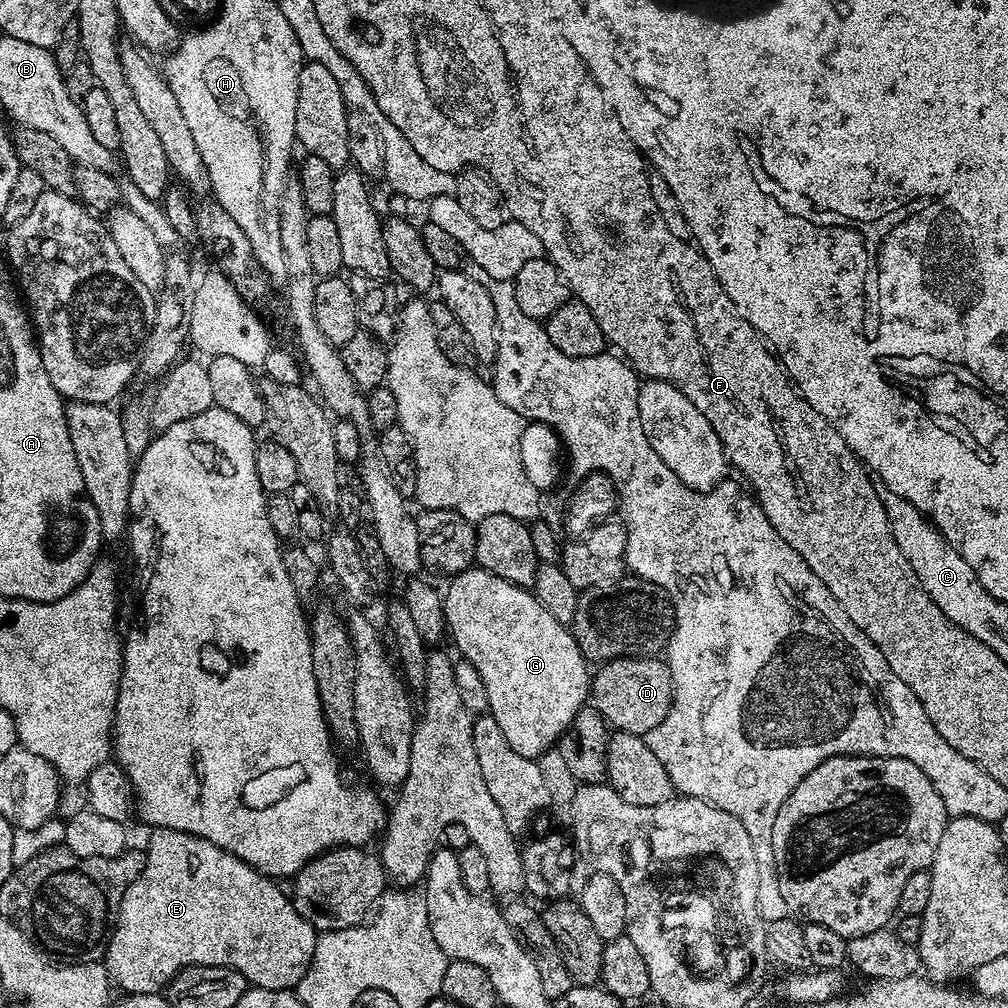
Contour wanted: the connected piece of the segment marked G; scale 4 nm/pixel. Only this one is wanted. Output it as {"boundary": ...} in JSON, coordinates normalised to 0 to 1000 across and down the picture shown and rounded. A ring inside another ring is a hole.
{"boundary":[[[475,562],[455,567],[443,579],[444,588],[441,586],[438,591],[442,627],[446,635],[448,631],[459,654],[465,655],[470,665],[474,665],[482,681],[484,706],[494,716],[498,728],[502,728],[502,736],[506,736],[516,750],[527,754],[536,752],[566,722],[573,704],[580,701],[585,690],[584,656],[579,654],[566,626],[556,619],[525,584],[515,583]]]}

